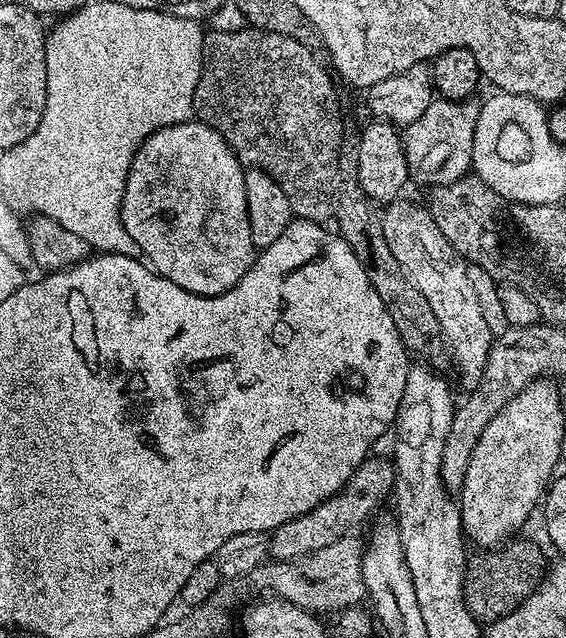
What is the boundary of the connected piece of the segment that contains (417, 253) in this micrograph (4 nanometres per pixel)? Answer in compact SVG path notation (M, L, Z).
M403 200L390 202L381 213L389 251L393 251L397 263L401 263L401 271L409 275L409 283L413 283L413 287L425 295L433 315L437 315L450 360L459 368L464 390L470 391L479 384L485 371L493 335L481 316L481 306L477 303L477 294L473 292L473 283L469 283L468 262L460 257L449 239L441 235L430 208L423 206L422 209L415 201Z

